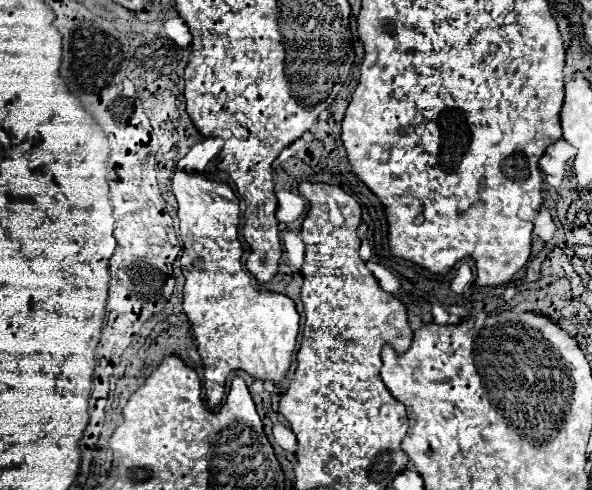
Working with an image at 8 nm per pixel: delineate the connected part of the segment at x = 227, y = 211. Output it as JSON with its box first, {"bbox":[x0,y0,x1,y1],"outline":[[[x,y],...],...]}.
{"bbox":[172,167,300,407],"outline":[[[174,167],[172,175],[172,191],[178,201],[178,219],[180,219],[180,239],[184,243],[184,253],[180,257],[182,273],[186,277],[184,283],[184,311],[190,319],[194,339],[198,345],[200,359],[204,363],[204,389],[206,401],[210,407],[218,407],[222,401],[222,389],[226,377],[232,371],[244,369],[252,377],[270,379],[272,383],[280,383],[290,367],[292,351],[296,347],[296,337],[300,329],[300,315],[290,297],[274,291],[260,289],[252,283],[252,277],[242,267],[242,245],[238,241],[238,197],[230,189],[228,183],[206,177],[198,171],[184,171]]]}

